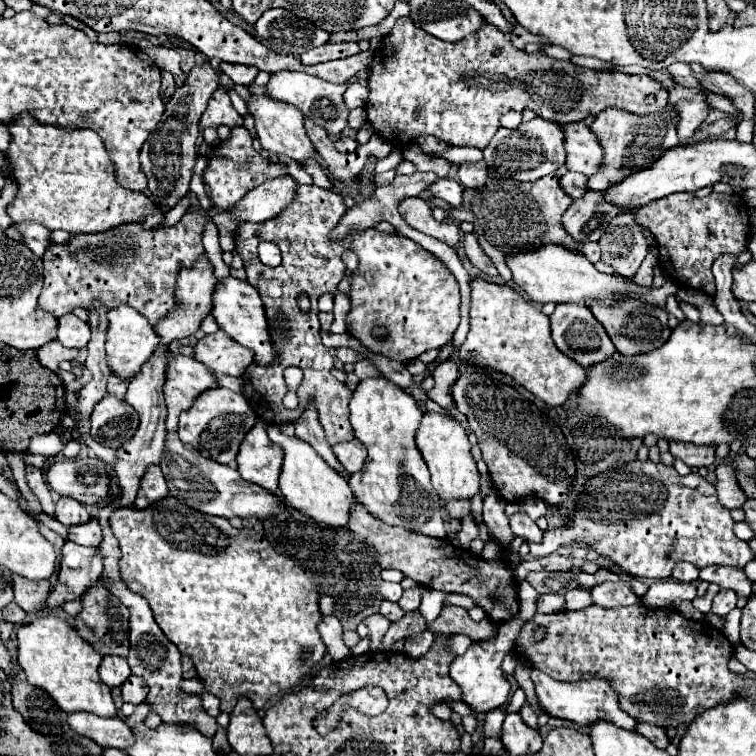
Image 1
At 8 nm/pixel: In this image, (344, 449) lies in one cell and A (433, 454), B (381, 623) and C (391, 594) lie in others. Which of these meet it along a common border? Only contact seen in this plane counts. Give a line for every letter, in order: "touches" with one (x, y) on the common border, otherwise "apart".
A: apart
B: apart
C: apart

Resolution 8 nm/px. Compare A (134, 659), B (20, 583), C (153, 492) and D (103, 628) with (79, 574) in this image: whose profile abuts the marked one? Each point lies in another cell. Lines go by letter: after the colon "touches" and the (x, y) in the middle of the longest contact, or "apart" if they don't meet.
A: touches (102, 562)
B: touches (46, 599)
C: apart
D: touches (90, 587)

